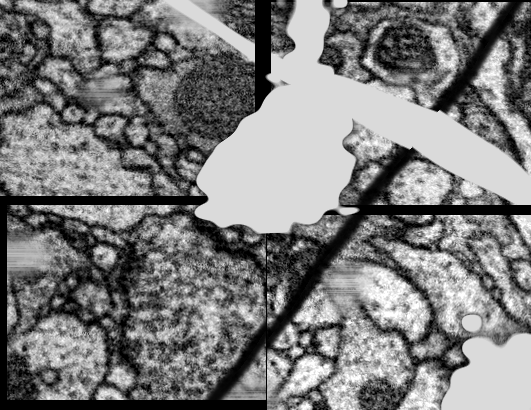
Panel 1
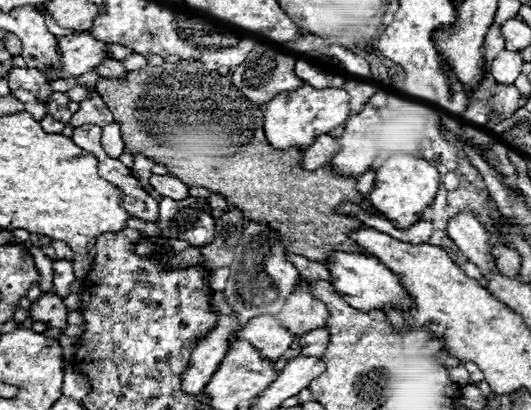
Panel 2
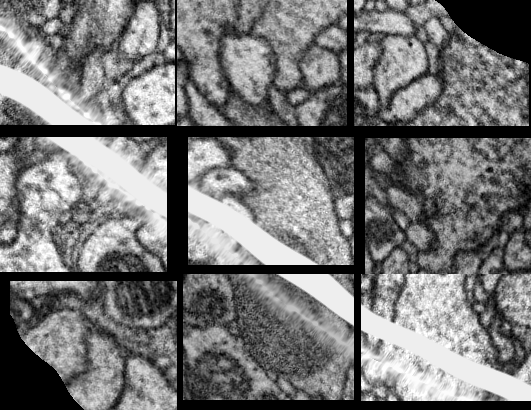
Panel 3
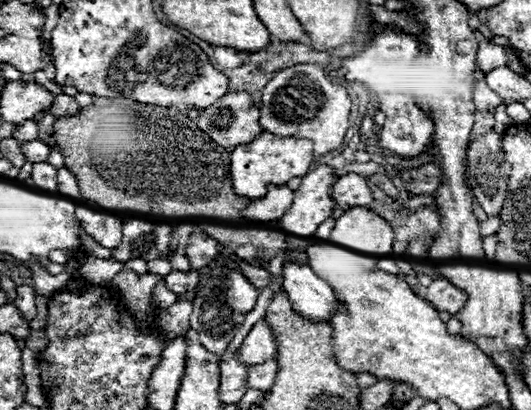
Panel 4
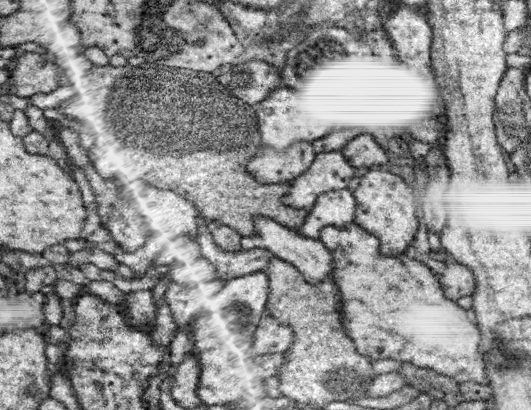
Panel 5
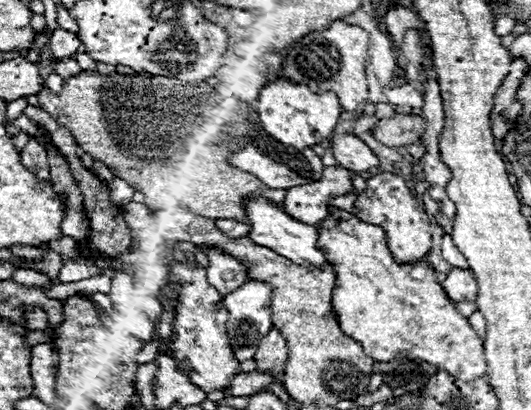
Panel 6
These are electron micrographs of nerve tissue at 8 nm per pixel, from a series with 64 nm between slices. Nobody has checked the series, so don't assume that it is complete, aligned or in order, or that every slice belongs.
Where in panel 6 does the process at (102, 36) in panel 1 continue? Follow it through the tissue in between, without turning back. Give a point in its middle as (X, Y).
(15, 78)

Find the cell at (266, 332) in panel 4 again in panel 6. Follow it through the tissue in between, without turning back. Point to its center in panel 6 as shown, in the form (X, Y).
(273, 355)

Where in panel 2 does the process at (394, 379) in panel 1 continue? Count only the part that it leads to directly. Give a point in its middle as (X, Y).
(367, 361)

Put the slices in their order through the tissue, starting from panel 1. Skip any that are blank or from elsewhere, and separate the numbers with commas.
1, 2, 3, 4, 5, 6

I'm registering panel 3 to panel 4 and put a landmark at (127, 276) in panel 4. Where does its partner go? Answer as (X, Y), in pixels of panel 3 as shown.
(413, 217)

